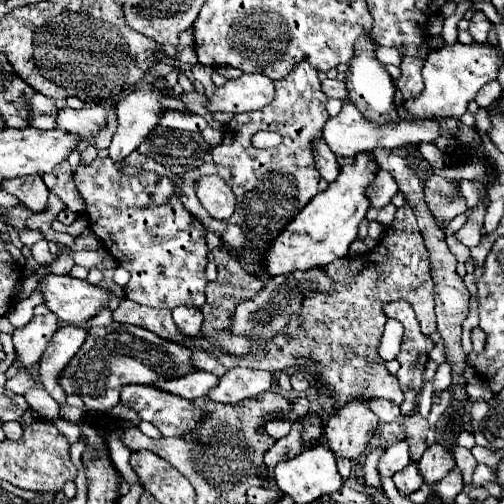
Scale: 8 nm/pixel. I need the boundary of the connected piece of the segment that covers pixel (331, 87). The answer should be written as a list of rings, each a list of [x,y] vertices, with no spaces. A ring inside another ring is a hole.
[[[324,80],[322,90],[326,92],[328,98],[338,98],[338,100],[348,98],[348,90],[346,90],[346,84],[342,80]]]

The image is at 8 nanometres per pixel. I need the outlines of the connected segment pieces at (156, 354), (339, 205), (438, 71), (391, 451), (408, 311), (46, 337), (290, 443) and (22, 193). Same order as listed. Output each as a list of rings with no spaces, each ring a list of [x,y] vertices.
[[[112,324],[106,328],[90,328],[88,338],[66,366],[62,374],[62,386],[66,394],[78,394],[84,406],[92,412],[112,410],[118,404],[122,384],[156,384],[158,380],[172,380],[194,372],[192,350],[168,342],[142,326]]]
[[[358,152],[354,156],[354,162],[340,170],[340,178],[336,178],[338,182],[332,182],[328,190],[316,194],[316,198],[312,198],[312,202],[308,202],[308,206],[288,224],[284,234],[272,242],[268,248],[268,276],[326,266],[336,258],[344,258],[350,244],[358,236],[360,222],[366,218],[366,212],[370,208],[366,190],[374,184],[376,174],[378,164],[370,152]]]
[[[456,42],[454,46],[444,46],[440,50],[432,50],[422,66],[424,76],[424,90],[410,100],[404,100],[404,110],[414,120],[426,120],[426,118],[446,118],[456,116],[460,118],[468,110],[468,102],[474,100],[478,90],[496,78],[498,66],[502,60],[502,52],[488,46],[488,44],[472,44],[464,46]]]
[[[400,440],[386,448],[384,456],[378,462],[378,472],[384,476],[392,476],[396,470],[402,470],[410,462],[410,446],[406,440]]]
[[[389,302],[384,306],[384,314],[404,324],[404,340],[398,354],[400,370],[396,376],[406,396],[400,406],[402,416],[410,416],[416,410],[416,398],[420,396],[420,390],[424,386],[424,366],[428,362],[430,350],[434,348],[434,342],[430,336],[422,334],[420,322],[416,320],[414,310],[406,302]]]
[[[50,314],[34,316],[24,328],[14,330],[12,338],[17,357],[5,372],[7,379],[15,376],[20,368],[28,368],[38,363],[56,330],[58,330],[58,318]]]
[[[298,418],[298,420],[292,422],[290,432],[288,432],[284,438],[280,438],[278,444],[268,450],[268,454],[264,454],[264,464],[266,464],[268,468],[274,468],[276,462],[288,460],[288,458],[296,456],[296,454],[302,450],[302,444],[300,444],[302,432],[304,432],[304,426],[300,424],[300,418]]]
[[[42,176],[12,178],[4,182],[4,190],[14,194],[20,202],[26,202],[34,214],[44,214],[48,208],[48,188],[44,186]]]

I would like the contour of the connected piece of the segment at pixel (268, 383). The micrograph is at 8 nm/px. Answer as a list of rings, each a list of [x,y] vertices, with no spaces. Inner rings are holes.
[[[232,368],[228,370],[216,390],[208,394],[210,400],[222,402],[222,404],[238,404],[244,398],[254,398],[266,390],[272,390],[276,378],[268,370],[254,370],[254,368]]]

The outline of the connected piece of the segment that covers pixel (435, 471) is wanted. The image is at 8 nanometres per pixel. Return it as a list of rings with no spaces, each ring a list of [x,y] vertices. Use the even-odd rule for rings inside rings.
[[[432,444],[418,460],[418,466],[420,466],[420,472],[424,476],[424,482],[432,484],[432,482],[442,480],[456,466],[456,460],[444,446]]]

